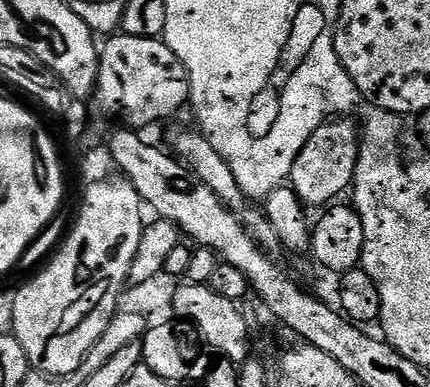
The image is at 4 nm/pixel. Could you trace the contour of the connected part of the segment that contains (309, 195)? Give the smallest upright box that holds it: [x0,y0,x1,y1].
[290,116,362,207]

